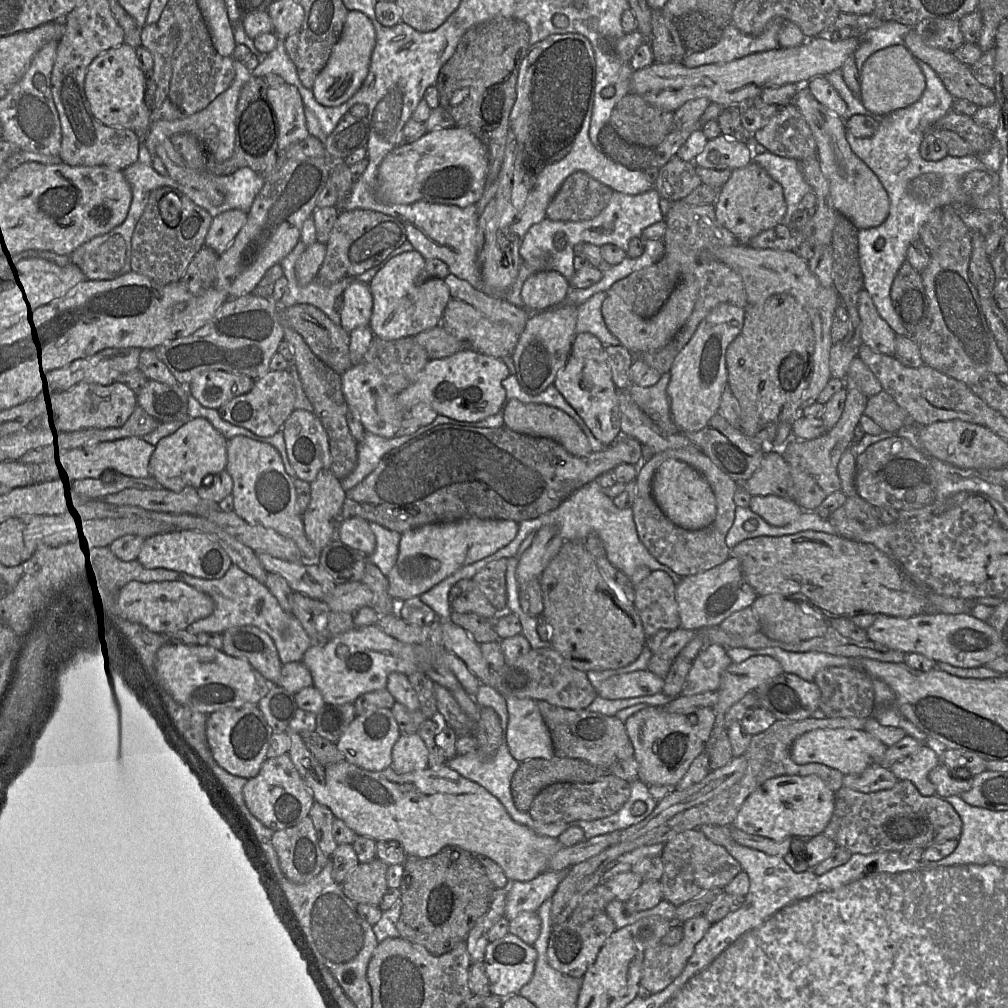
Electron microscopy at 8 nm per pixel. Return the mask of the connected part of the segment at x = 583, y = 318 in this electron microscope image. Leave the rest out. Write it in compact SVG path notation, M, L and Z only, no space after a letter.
M598 292L578 306L576 332L596 336L604 346L620 346L620 341L610 332L602 316L602 303L607 292Z

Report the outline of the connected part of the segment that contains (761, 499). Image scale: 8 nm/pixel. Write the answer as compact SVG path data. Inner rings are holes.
M776 495L752 496L748 508L772 526L785 526L803 511L794 500Z

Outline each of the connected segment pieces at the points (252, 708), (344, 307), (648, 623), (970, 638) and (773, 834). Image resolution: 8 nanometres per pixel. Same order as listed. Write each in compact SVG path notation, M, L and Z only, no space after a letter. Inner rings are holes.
M254 704L226 708L207 715L206 737L214 760L230 774L243 778L256 776L264 761L273 731Z
M354 281L343 292L341 300L341 327L350 333L369 326L373 312L373 297L369 284Z
M664 571L651 573L634 585L634 607L645 633L651 638L660 630L672 631L681 626L676 602L676 585Z
M923 613L907 618L878 615L874 623L866 631L868 640L892 650L899 650L904 653L923 654L936 663L947 662L948 664L961 668L986 666L988 662L1005 655L1005 647L994 627L986 621L975 618L970 613Z
M783 775L768 779L755 789L744 801L734 826L746 833L770 838L774 841L783 841L786 838L810 838L823 833L834 811L835 792L816 775L797 776Z

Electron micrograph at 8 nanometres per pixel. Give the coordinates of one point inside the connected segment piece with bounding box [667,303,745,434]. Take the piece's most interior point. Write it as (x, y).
(699, 375)

